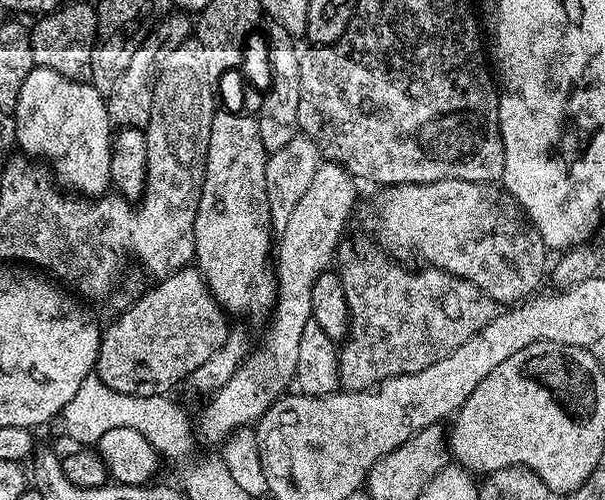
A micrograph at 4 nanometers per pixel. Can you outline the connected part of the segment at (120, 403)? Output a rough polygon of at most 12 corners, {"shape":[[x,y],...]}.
{"shape":[[88,380],[60,415],[80,446],[136,428],[159,455],[194,446],[192,418],[166,394]]}

